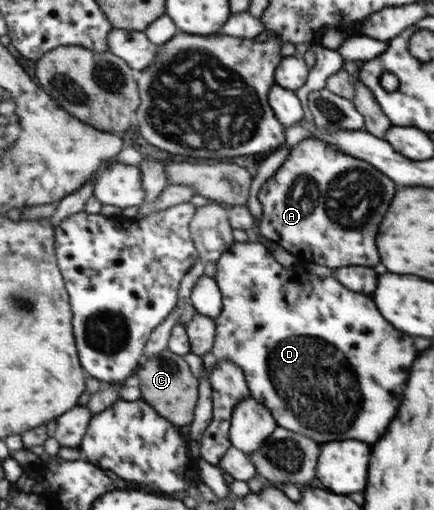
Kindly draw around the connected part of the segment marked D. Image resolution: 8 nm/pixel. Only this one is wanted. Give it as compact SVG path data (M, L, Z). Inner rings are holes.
M258 242L232 243L215 263L213 279L219 286L223 307L213 319L215 335L212 349L201 357L205 374L198 379L198 405L189 423L190 439L197 441L211 418L209 371L215 363L229 361L243 371L251 398L263 404L280 427L306 435L318 443L342 439L360 439L364 443L378 441L400 405L404 383L409 375L404 371L410 369L418 355L412 339L384 321L372 297L350 291L332 277L309 276L298 265L282 267Z

